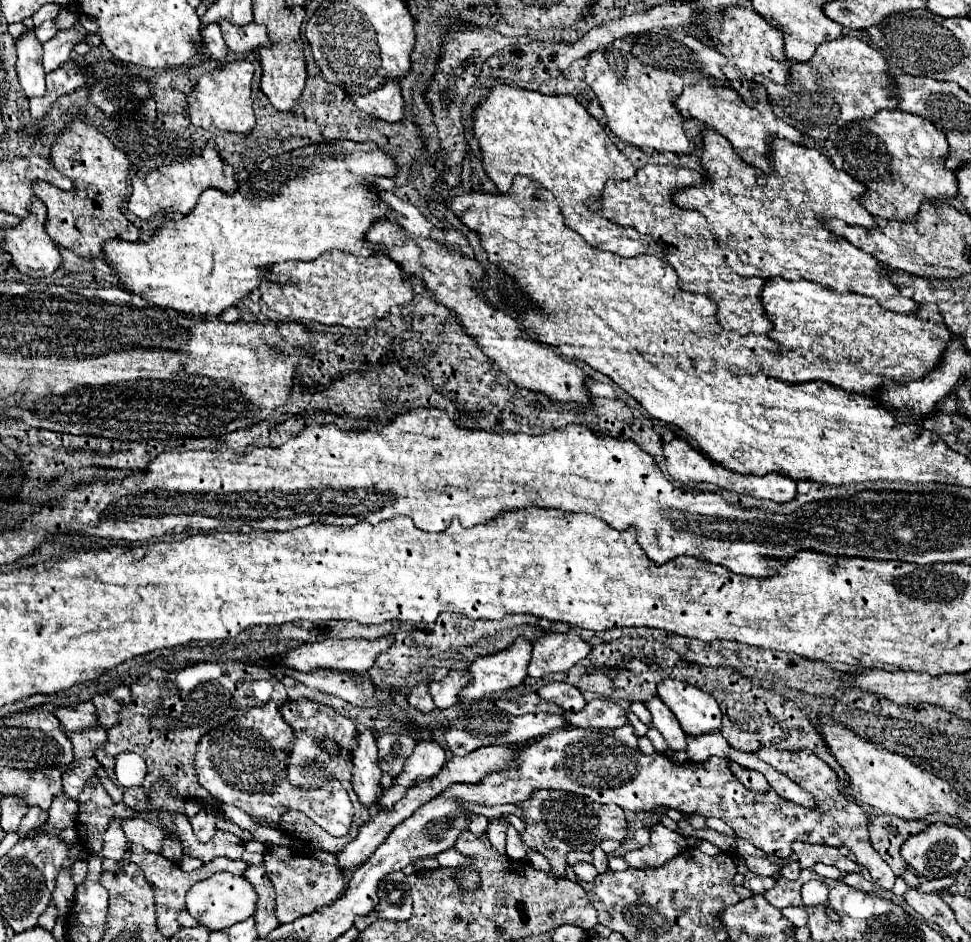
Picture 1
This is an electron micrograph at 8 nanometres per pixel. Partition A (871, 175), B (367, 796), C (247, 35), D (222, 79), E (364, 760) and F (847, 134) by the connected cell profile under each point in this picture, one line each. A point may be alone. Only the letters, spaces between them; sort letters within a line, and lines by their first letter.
A F
B E
C
D

